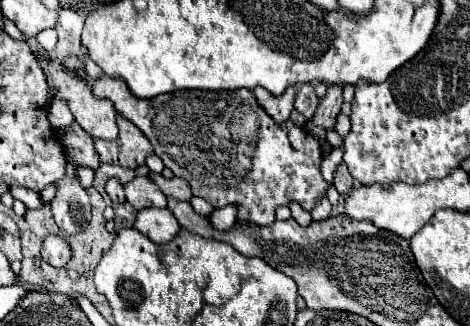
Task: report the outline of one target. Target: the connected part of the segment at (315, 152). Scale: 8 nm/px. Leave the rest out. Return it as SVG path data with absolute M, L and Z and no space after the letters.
M101 76L91 82L95 98L111 98L121 116L131 120L151 142L155 154L163 164L173 170L175 176L185 178L191 184L193 196L207 200L213 208L235 206L237 222L241 226L257 224L269 226L275 222L275 210L289 202L299 202L305 210L313 210L321 198L327 196L329 182L321 174L321 146L312 135L303 132L291 122L277 124L259 106L255 94L247 88L239 90L181 90L155 98L135 98L129 86L121 78Z

